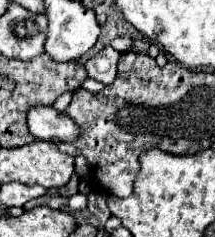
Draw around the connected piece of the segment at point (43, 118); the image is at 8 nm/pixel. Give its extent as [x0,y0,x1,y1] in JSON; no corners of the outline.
[27,106,79,142]

